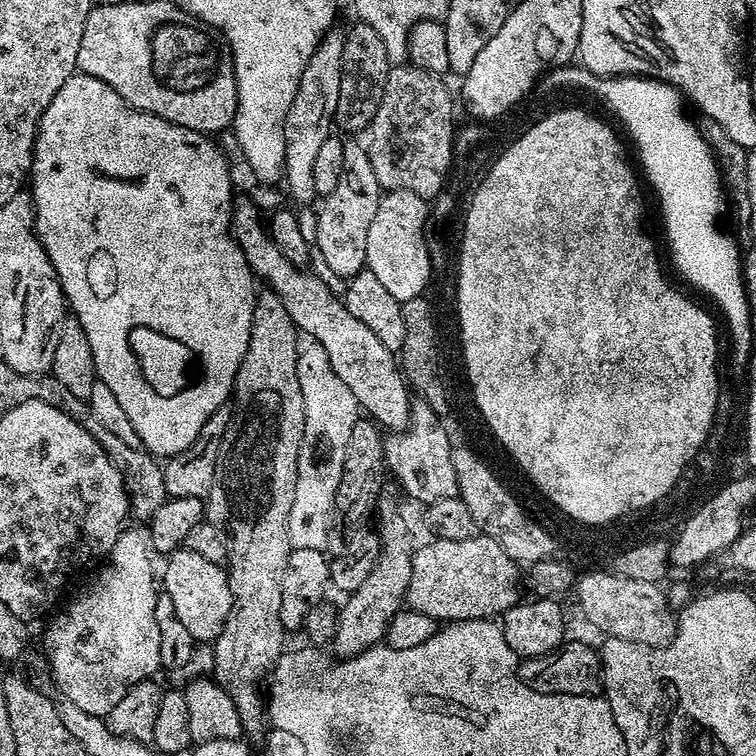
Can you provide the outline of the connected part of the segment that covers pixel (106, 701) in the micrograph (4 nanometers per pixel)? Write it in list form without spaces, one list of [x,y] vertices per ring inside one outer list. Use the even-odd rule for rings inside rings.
[[[144,526],[132,527],[125,527],[118,542],[114,542],[106,557],[108,565],[97,574],[96,581],[69,608],[62,609],[60,613],[57,611],[48,624],[48,664],[52,667],[52,676],[64,695],[63,699],[78,706],[78,710],[86,710],[86,714],[95,716],[107,717],[108,711],[122,702],[126,690],[161,671],[156,617],[158,580],[152,577],[153,557],[150,555],[148,529]]]

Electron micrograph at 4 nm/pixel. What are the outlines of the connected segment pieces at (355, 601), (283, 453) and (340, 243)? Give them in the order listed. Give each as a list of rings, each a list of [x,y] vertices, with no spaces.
[[[387,494],[379,497],[378,535],[382,541],[380,557],[376,559],[374,570],[366,574],[366,582],[358,586],[358,590],[347,593],[344,609],[339,609],[336,617],[336,656],[347,658],[357,656],[367,648],[377,647],[385,639],[392,620],[405,607],[408,587],[410,586],[410,570],[412,569],[412,532],[404,521],[402,513],[396,509],[396,500]]]
[[[271,290],[257,291],[252,315],[250,342],[238,366],[234,385],[232,421],[222,434],[220,448],[216,451],[214,486],[206,497],[206,516],[220,527],[227,536],[228,559],[226,571],[230,582],[232,609],[226,626],[211,645],[214,679],[234,702],[238,718],[244,727],[244,736],[263,737],[266,732],[266,696],[260,693],[260,683],[265,683],[281,652],[285,651],[286,629],[282,622],[282,577],[286,575],[286,562],[293,547],[290,542],[290,506],[294,506],[294,490],[298,482],[298,450],[302,446],[302,430],[306,410],[302,402],[302,386],[298,386],[296,349],[298,329],[290,318],[290,310]]]
[[[351,142],[345,143],[344,157],[342,158],[342,174],[338,178],[338,186],[334,186],[334,191],[326,197],[323,197],[321,208],[318,208],[316,212],[316,238],[314,241],[314,247],[320,251],[320,256],[324,259],[322,262],[324,268],[334,270],[334,274],[343,276],[345,278],[351,278],[357,276],[360,272],[365,271],[366,268],[366,238],[370,235],[370,222],[374,222],[374,214],[378,214],[378,206],[380,205],[380,198],[382,191],[378,184],[378,180],[374,176],[374,169],[371,165],[370,158],[368,157],[368,149],[363,143],[351,144]]]

